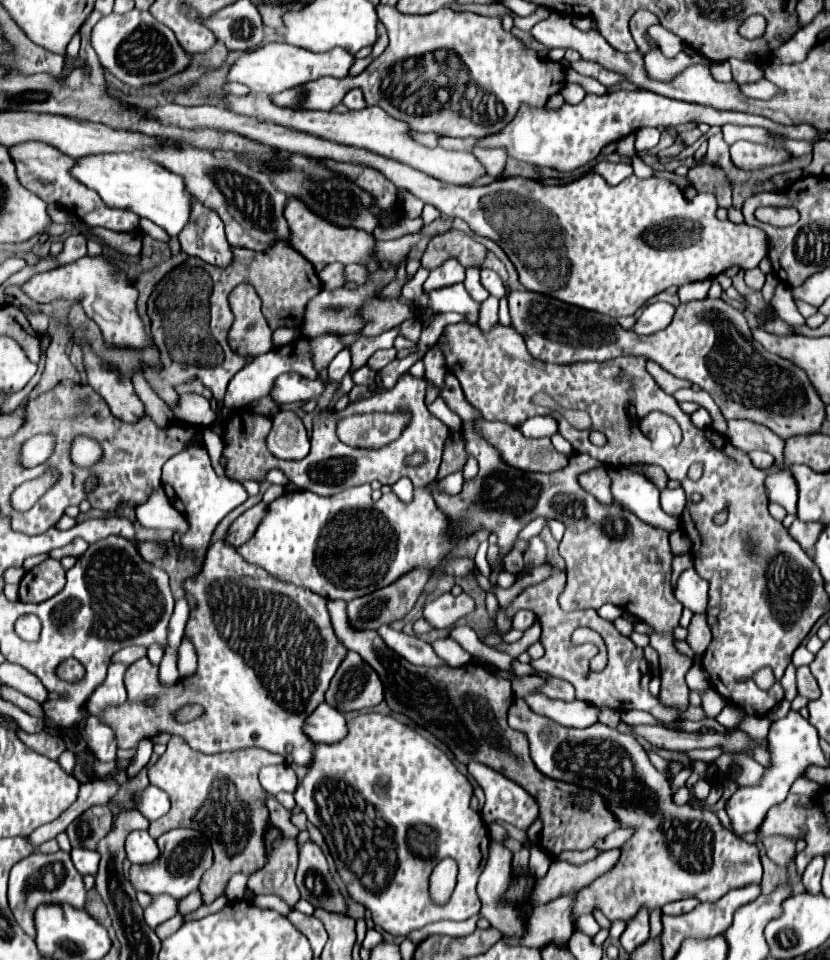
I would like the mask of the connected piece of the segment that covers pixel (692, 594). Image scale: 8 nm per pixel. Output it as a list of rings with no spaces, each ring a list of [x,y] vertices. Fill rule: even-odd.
[[[686,569],[680,575],[674,595],[692,613],[704,613],[708,609],[708,583],[704,583],[694,569]]]

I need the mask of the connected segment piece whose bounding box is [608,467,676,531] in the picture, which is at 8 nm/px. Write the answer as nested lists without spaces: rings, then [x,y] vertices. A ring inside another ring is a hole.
[[[608,469],[612,479],[612,495],[618,503],[626,505],[638,519],[676,531],[676,519],[666,515],[660,507],[660,491],[640,473],[630,469]]]

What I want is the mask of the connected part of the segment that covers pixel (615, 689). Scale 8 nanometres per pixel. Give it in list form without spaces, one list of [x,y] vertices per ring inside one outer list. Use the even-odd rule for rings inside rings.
[[[556,569],[556,573],[550,579],[528,587],[520,597],[516,597],[514,603],[508,607],[508,611],[498,611],[496,627],[502,633],[506,633],[510,629],[510,619],[512,619],[514,611],[518,611],[518,609],[532,609],[540,617],[542,626],[540,642],[546,647],[546,653],[544,653],[544,657],[531,662],[536,671],[544,671],[544,673],[550,673],[554,677],[570,681],[576,689],[576,697],[580,701],[586,701],[586,703],[596,705],[596,707],[610,707],[610,709],[616,709],[616,711],[640,709],[640,711],[652,713],[662,723],[670,723],[670,721],[676,721],[676,719],[706,719],[706,713],[704,713],[702,707],[690,705],[690,707],[686,707],[686,711],[676,711],[674,707],[664,707],[658,701],[658,697],[654,697],[648,691],[648,683],[650,683],[652,675],[650,675],[650,669],[648,669],[648,663],[644,659],[642,649],[636,647],[630,641],[630,637],[620,635],[612,627],[612,621],[598,617],[598,613],[594,609],[580,609],[580,611],[572,611],[572,613],[560,611],[558,597],[560,597],[560,591],[564,591],[564,583],[566,583],[566,573]],[[576,627],[590,627],[590,629],[594,629],[602,635],[602,639],[608,647],[610,663],[600,673],[596,673],[588,667],[588,659],[584,657],[582,649],[574,649],[570,645],[570,635]]]

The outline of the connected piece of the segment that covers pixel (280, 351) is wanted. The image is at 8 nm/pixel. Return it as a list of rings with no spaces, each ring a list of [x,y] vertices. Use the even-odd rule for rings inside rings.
[[[304,337],[292,341],[292,343],[284,345],[284,347],[274,347],[274,349],[270,349],[264,355],[258,355],[238,375],[234,375],[234,379],[228,385],[226,397],[224,397],[226,407],[244,407],[244,405],[248,405],[254,399],[260,399],[264,395],[268,395],[274,389],[276,379],[282,373],[290,373],[290,371],[294,371],[294,373],[298,373],[298,375],[302,375],[306,379],[314,380],[319,377],[318,372],[314,369],[311,357],[308,355],[308,341]]]

